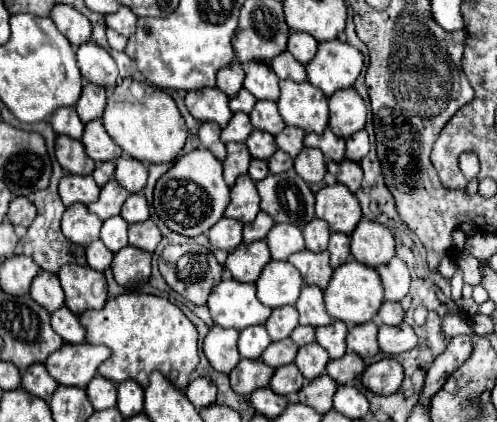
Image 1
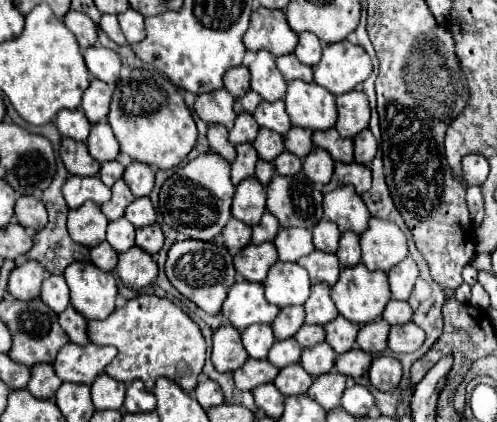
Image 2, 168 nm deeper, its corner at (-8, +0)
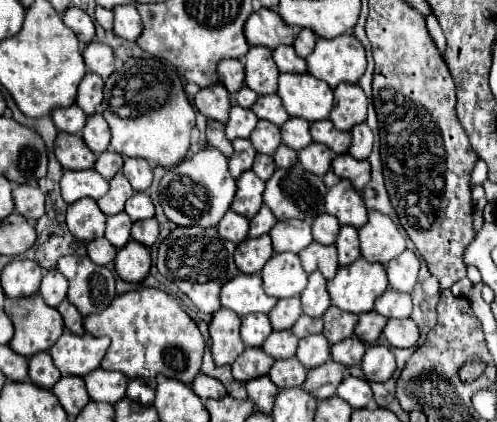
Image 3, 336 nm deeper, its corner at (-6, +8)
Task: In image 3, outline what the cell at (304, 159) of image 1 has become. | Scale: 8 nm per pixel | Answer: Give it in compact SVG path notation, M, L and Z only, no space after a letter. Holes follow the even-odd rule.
M312 142L310 146L306 146L304 150L298 152L298 160L300 160L302 168L306 168L306 172L314 172L318 176L324 176L330 170L332 152L324 144Z

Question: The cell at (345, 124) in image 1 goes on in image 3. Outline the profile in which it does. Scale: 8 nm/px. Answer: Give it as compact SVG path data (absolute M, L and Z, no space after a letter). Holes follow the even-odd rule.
M340 84L334 90L334 108L330 120L338 130L350 130L354 124L366 120L368 98L358 84Z

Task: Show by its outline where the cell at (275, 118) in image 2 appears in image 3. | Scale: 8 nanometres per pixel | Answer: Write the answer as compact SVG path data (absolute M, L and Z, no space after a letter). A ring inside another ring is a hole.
M270 94L270 96L258 96L258 100L254 102L254 108L252 112L262 118L262 120L268 120L276 126L282 126L290 116L288 112L284 110L282 106L282 100L278 94Z

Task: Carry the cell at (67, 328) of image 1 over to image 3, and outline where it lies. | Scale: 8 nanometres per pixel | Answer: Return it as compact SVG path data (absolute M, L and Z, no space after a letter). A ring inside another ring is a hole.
M64 300L60 306L58 306L58 312L62 314L62 318L64 318L64 326L66 326L66 330L70 330L72 334L78 334L78 336L82 336L84 334L84 328L82 328L82 314L68 302L68 300Z

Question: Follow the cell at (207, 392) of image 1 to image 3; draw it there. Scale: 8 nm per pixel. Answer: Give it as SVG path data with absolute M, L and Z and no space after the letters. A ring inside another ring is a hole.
M198 374L192 382L192 390L202 398L202 400L208 400L208 398L222 398L226 396L226 388L220 380L212 378L212 376L206 376L206 374Z

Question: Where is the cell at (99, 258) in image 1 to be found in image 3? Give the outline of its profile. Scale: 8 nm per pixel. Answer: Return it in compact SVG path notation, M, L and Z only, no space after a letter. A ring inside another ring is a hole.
M96 238L96 240L88 242L86 250L88 250L90 260L94 260L96 264L102 264L102 266L112 262L116 256L116 248L106 238Z

